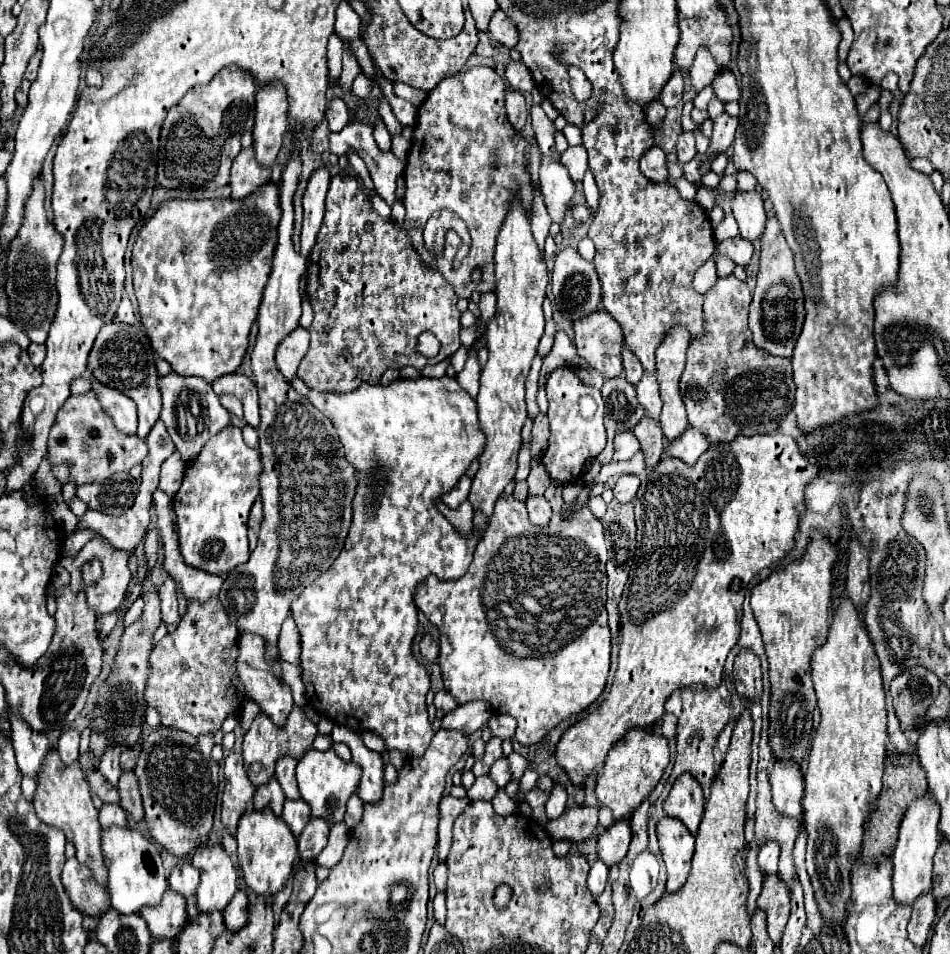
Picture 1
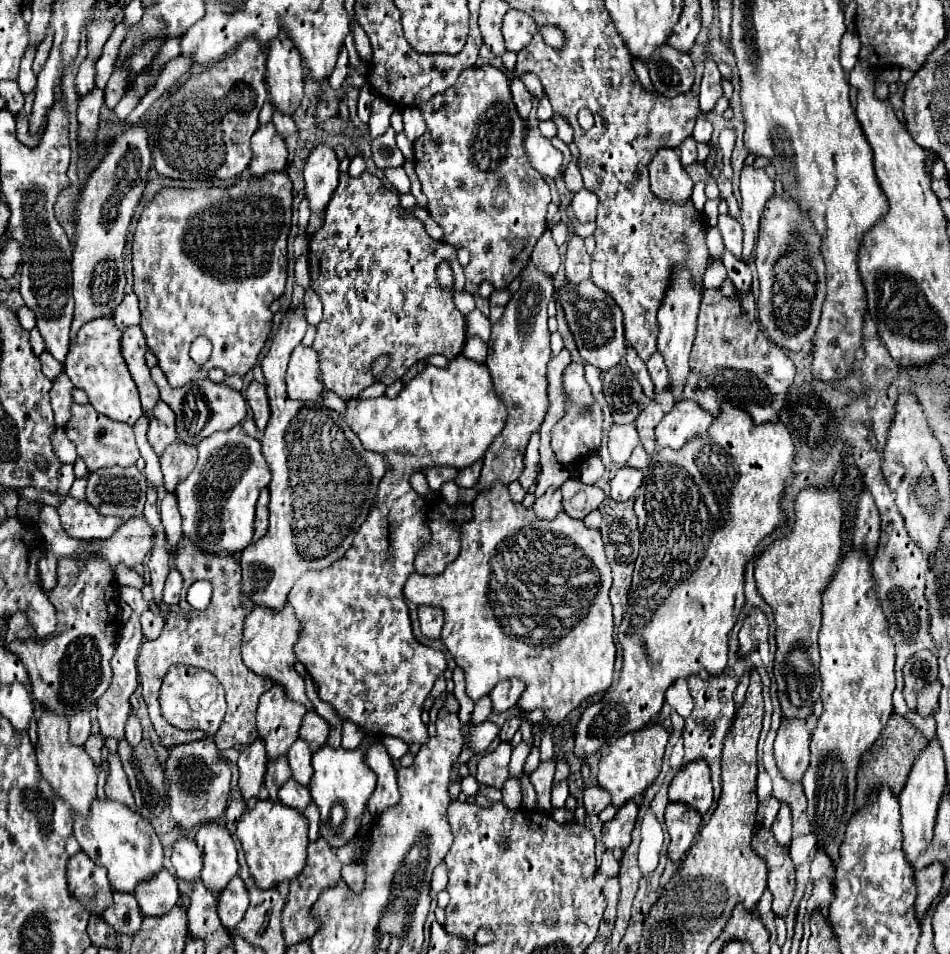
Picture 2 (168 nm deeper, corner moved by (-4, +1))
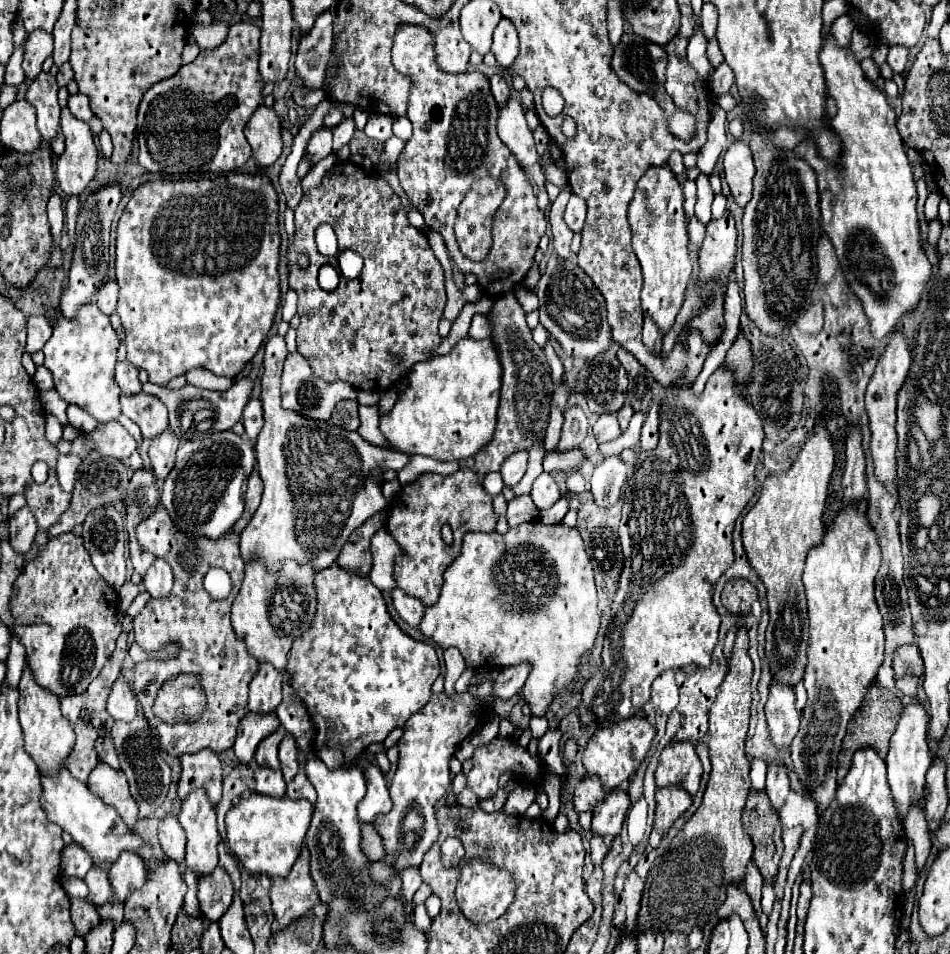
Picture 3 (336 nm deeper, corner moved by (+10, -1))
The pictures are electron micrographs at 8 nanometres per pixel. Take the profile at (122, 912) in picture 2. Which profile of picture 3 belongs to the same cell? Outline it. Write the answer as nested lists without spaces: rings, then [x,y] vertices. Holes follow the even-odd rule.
[[[92,868],[92,870],[86,874],[84,882],[86,882],[88,890],[90,890],[88,898],[90,898],[90,902],[92,902],[94,906],[102,906],[102,904],[110,902],[110,898],[112,898],[112,888],[110,888],[108,874],[106,874],[104,870]]]

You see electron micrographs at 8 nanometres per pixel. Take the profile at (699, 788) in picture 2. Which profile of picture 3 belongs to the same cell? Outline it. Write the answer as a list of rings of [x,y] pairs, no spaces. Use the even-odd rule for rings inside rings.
[[[676,742],[660,754],[660,764],[656,768],[656,786],[670,788],[678,784],[686,788],[690,796],[698,792],[702,776],[700,758],[690,742]]]

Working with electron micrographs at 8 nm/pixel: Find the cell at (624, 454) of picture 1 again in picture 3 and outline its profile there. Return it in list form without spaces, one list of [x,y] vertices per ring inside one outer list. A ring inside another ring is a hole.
[[[602,414],[596,424],[594,424],[594,436],[598,440],[598,444],[604,444],[604,442],[610,442],[614,438],[618,438],[622,434],[620,426],[618,426],[618,420],[616,420],[616,414]]]

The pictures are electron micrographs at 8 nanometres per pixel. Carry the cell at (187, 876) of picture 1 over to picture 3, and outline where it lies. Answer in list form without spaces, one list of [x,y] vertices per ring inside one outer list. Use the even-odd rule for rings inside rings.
[[[166,818],[162,820],[160,828],[158,828],[158,838],[160,838],[160,846],[166,854],[168,860],[176,860],[178,864],[184,862],[184,856],[186,856],[186,836],[184,836],[184,830],[182,826],[178,824],[176,818]]]

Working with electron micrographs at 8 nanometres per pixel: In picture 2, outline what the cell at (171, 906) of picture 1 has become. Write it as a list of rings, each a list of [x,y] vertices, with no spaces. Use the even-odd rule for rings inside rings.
[[[158,870],[148,880],[140,882],[134,888],[134,896],[138,900],[138,906],[142,914],[156,916],[168,912],[172,906],[176,906],[180,892],[174,876],[168,870]]]

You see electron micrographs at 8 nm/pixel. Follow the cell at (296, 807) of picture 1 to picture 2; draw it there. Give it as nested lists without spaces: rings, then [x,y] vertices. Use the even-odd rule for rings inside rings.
[[[290,778],[288,782],[284,782],[280,788],[278,788],[278,800],[286,806],[292,806],[296,810],[304,810],[308,806],[308,802],[312,800],[310,798],[310,792],[306,786],[298,784],[294,778]]]

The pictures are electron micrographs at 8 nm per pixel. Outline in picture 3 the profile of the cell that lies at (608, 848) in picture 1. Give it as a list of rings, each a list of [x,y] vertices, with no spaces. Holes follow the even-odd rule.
[[[616,788],[596,808],[592,818],[592,832],[604,838],[616,838],[630,808],[630,798],[624,790]]]

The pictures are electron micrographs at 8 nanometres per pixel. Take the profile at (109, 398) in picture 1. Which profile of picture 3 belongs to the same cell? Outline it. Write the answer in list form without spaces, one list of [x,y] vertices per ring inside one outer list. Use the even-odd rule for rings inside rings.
[[[86,304],[74,320],[66,320],[62,314],[54,326],[52,338],[42,352],[46,354],[44,366],[54,376],[54,388],[68,404],[78,404],[92,414],[100,424],[118,420],[120,416],[120,388],[114,380],[116,352],[120,340],[110,324],[110,318],[98,310],[96,304]]]

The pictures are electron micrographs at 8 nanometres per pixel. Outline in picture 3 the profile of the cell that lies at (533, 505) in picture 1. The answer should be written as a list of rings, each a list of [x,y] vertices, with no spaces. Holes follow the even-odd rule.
[[[542,472],[534,480],[530,496],[532,496],[532,500],[534,500],[534,504],[536,504],[538,510],[546,510],[546,508],[550,508],[560,498],[560,490],[558,490],[554,478],[550,474]]]

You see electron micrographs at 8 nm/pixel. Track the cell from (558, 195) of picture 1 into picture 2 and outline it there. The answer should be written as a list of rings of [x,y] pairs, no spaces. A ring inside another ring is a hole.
[[[526,122],[526,134],[524,134],[524,148],[526,156],[534,170],[538,170],[546,178],[556,178],[560,174],[562,166],[562,154],[550,144],[548,138],[544,138],[538,130],[538,126],[530,126]]]

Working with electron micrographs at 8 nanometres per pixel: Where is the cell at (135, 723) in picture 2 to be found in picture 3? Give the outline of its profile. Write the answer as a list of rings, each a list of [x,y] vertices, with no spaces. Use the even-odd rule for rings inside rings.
[[[120,676],[114,686],[112,686],[112,692],[110,692],[110,698],[108,698],[108,712],[114,720],[120,720],[120,722],[130,722],[134,720],[136,716],[136,710],[138,710],[138,702],[136,702],[136,696],[134,692],[130,690],[130,684],[124,676]]]

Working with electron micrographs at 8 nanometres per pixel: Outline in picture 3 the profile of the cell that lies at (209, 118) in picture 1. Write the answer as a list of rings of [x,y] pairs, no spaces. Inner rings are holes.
[[[238,22],[230,28],[228,38],[214,50],[202,50],[194,62],[182,66],[174,76],[154,84],[142,98],[138,108],[138,162],[148,172],[164,172],[172,176],[194,174],[228,174],[238,170],[252,154],[244,138],[244,126],[262,104],[260,90],[264,86],[258,72],[260,28],[252,22]]]

